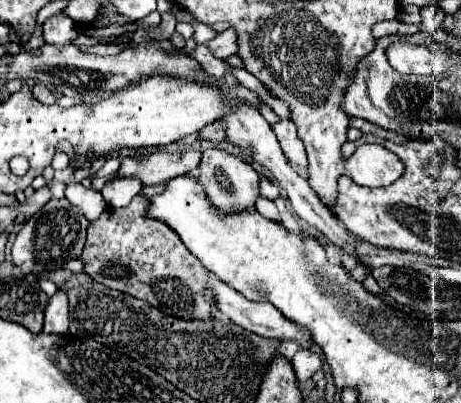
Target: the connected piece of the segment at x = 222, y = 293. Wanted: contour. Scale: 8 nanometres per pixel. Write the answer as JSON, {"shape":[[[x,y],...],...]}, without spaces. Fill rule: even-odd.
{"shape":[[[209,276],[207,278],[207,288],[211,290],[213,294],[213,300],[215,300],[215,308],[227,316],[231,322],[243,326],[245,330],[251,330],[255,334],[261,334],[265,338],[279,338],[279,340],[289,340],[289,338],[295,338],[299,340],[305,348],[311,346],[311,338],[307,338],[307,330],[299,330],[299,326],[291,326],[291,322],[287,322],[287,318],[283,318],[275,306],[271,306],[269,302],[251,302],[247,300],[243,294],[239,294],[237,290],[233,290],[229,284],[221,282],[217,276]]]}

